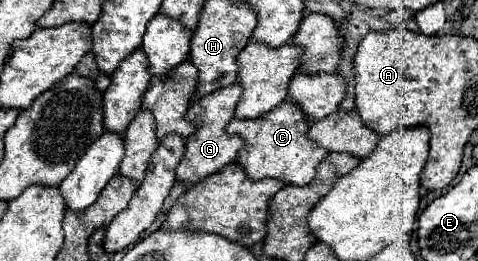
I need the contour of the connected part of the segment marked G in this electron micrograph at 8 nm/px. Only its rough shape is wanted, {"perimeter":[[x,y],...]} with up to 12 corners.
{"perimeter":[[241,86],[191,104],[177,180],[201,182],[237,158],[243,140],[227,134]]}

